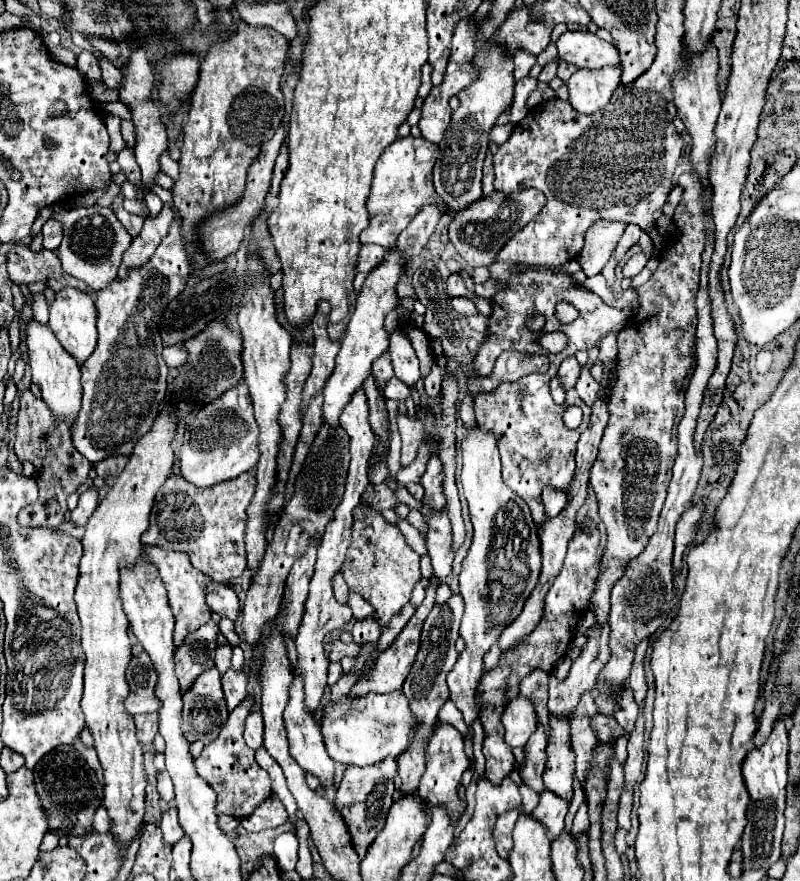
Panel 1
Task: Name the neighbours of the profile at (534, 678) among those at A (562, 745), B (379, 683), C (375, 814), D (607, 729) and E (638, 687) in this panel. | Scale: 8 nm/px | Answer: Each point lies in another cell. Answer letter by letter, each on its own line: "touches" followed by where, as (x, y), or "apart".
A: touches (548, 727)
B: apart
C: apart
D: apart
E: apart

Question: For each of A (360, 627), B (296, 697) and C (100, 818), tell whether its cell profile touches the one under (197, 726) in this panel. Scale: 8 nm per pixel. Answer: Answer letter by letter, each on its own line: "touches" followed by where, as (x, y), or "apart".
A: apart
B: apart
C: apart

